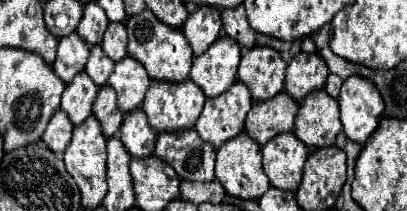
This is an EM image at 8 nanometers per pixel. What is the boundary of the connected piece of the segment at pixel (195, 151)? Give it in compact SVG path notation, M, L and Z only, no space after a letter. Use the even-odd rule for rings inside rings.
M194 129L158 133L156 157L170 163L184 181L212 181L216 151Z

